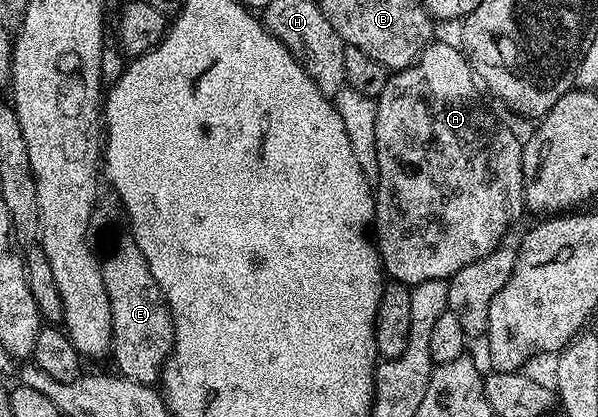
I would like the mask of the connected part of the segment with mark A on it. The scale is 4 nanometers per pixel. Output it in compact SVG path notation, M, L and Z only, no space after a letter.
M432 40L424 46L419 53L419 59L413 65L405 67L403 70L396 70L390 75L385 84L385 88L379 93L379 97L375 99L375 143L377 144L377 172L379 175L373 180L373 193L375 196L375 217L373 219L373 241L376 250L379 251L379 260L383 264L383 268L388 279L400 282L406 286L416 286L417 284L425 284L425 280L441 280L446 278L448 280L453 277L458 270L465 268L465 264L473 264L477 260L481 260L481 256L489 256L489 252L493 252L504 241L503 238L507 234L507 225L510 224L514 218L519 218L525 214L525 203L523 200L523 142L518 138L509 127L503 122L498 122L485 107L479 103L479 90L477 85L477 75L471 68L470 62L467 60L467 55L463 53L458 45L450 46L447 42L438 42Z

